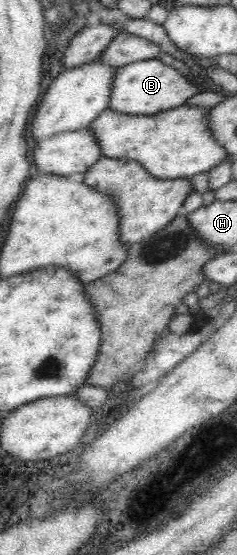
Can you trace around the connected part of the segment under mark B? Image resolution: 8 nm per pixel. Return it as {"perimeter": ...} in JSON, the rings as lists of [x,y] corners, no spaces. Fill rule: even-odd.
{"perimeter":[[[159,58],[143,59],[115,68],[107,108],[127,115],[152,116],[167,109],[183,106],[191,95],[204,90],[194,79]]]}

